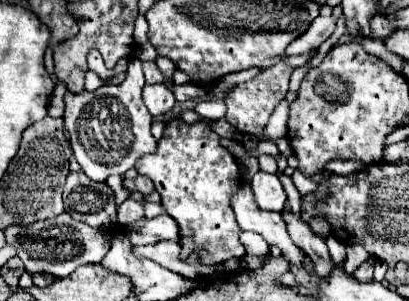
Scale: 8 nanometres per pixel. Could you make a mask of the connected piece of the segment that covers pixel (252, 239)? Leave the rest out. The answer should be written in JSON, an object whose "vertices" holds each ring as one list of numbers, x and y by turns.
{"vertices":[[243,231,241,233,241,245,245,247,247,255,251,255,251,257,265,257,269,253,267,241,261,235,257,235,257,233]]}

